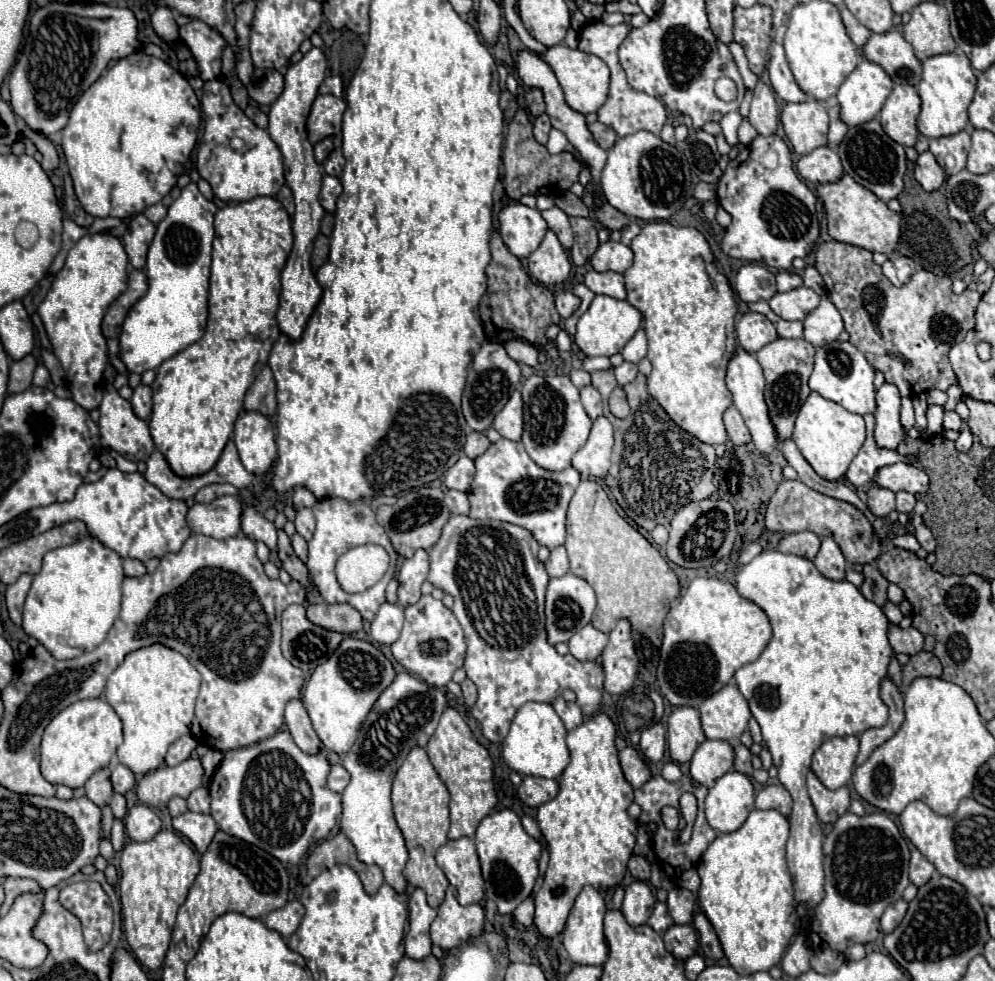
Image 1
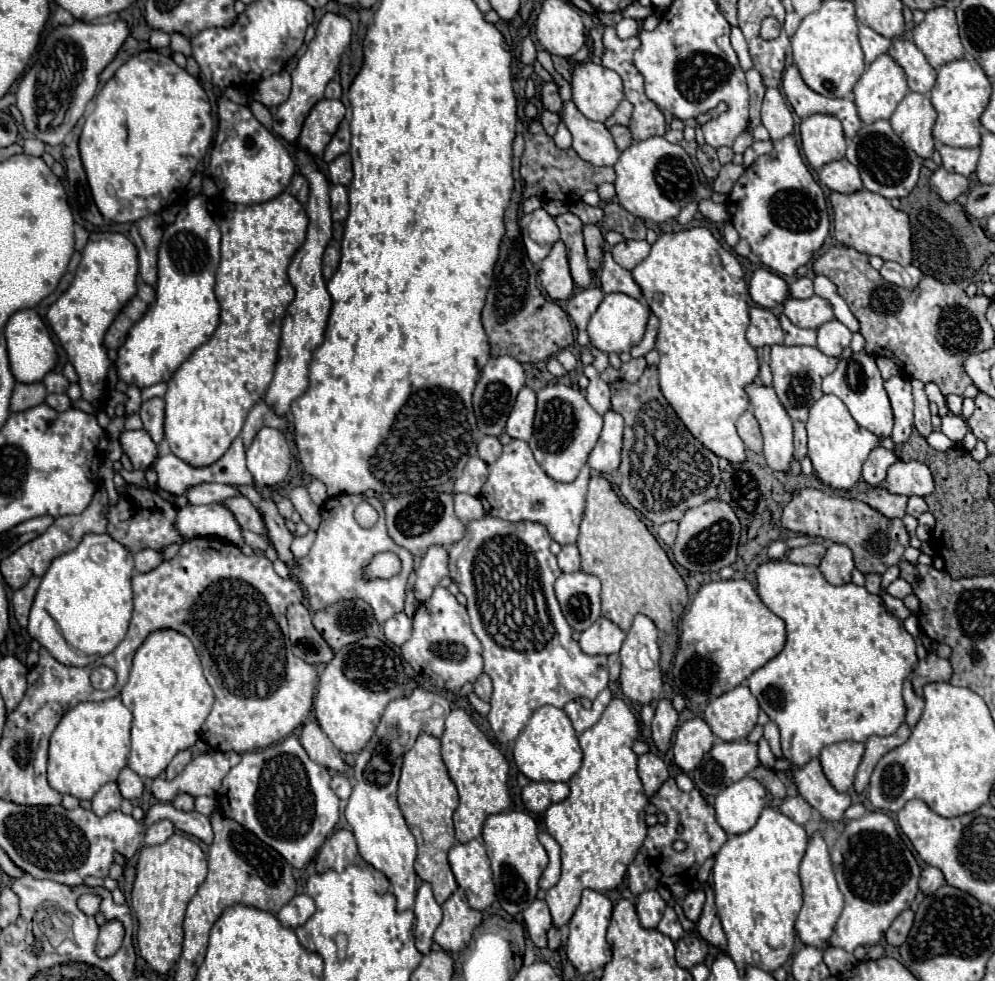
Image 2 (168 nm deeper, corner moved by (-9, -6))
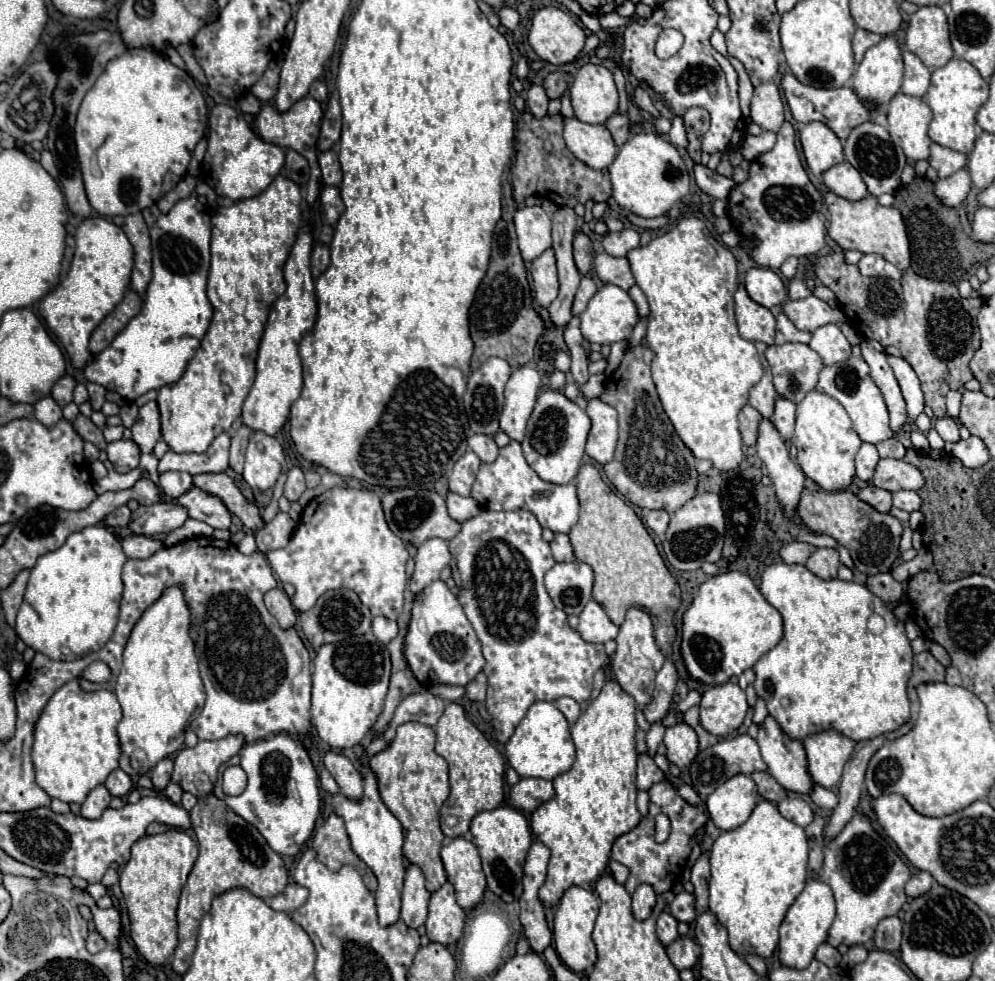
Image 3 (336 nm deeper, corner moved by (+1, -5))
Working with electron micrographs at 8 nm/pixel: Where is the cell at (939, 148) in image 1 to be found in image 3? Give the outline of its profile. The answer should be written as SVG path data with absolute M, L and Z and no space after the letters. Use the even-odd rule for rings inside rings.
M933 143L931 155L929 155L929 165L937 171L939 177L949 177L967 165L967 155Z

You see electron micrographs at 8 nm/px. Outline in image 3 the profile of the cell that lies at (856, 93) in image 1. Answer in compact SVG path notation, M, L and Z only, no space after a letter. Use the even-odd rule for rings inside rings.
M883 37L873 45L853 75L853 89L869 105L885 105L899 93L903 81L903 57L895 37Z

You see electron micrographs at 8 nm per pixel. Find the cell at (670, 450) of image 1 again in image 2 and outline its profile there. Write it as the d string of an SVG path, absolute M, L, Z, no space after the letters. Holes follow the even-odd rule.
M647 368L637 384L625 380L613 382L611 408L625 420L621 466L613 480L635 510L661 526L665 522L679 522L689 508L717 498L721 482L719 458L693 438L671 404L663 398L657 368Z

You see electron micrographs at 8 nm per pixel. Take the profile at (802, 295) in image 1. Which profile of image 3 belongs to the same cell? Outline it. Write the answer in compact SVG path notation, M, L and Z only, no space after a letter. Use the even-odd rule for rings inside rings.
M807 297L799 301L785 301L783 313L793 321L793 325L801 331L815 331L821 325L827 323L841 323L845 321L845 315L839 307L829 307L819 297Z

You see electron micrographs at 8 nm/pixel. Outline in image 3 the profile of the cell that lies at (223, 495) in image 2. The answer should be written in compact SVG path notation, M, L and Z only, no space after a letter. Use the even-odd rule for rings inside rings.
M165 471L159 473L159 487L163 489L163 493L167 497L179 497L185 491L189 491L191 485L191 475L189 473L181 473L181 471Z

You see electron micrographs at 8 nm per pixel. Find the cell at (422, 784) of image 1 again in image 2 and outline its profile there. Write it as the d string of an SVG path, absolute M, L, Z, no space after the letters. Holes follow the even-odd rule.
M421 734L415 746L405 754L401 780L399 780L399 808L411 834L417 840L417 860L415 872L423 882L429 882L435 892L435 900L443 904L455 890L457 882L447 862L447 852L455 844L453 812L459 806L459 796L455 784L451 782L447 768L441 760L441 742L429 734Z

